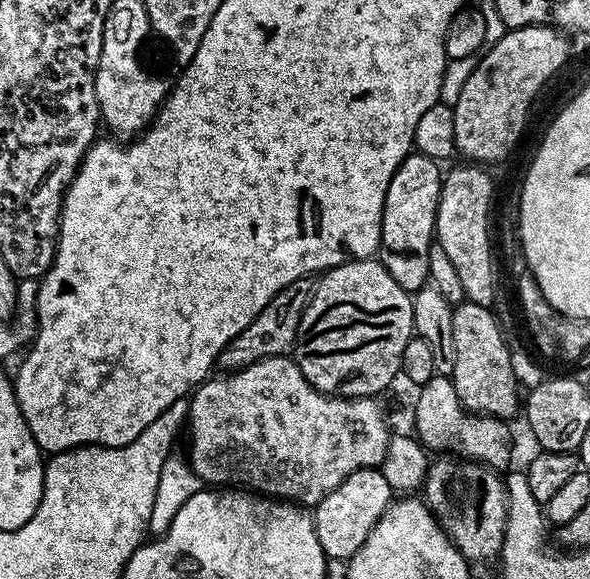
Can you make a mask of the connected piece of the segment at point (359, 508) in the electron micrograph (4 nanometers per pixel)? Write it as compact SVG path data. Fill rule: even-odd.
M379 467L353 471L325 499L313 506L313 520L317 531L317 543L321 543L321 551L329 559L335 557L340 563L346 562L359 550L361 543L369 539L369 531L385 515L393 500L393 490Z

